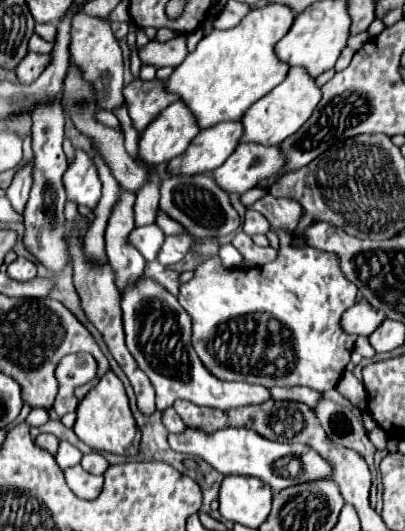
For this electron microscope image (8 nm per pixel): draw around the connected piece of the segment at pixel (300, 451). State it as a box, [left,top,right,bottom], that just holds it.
[169,426,331,492]

